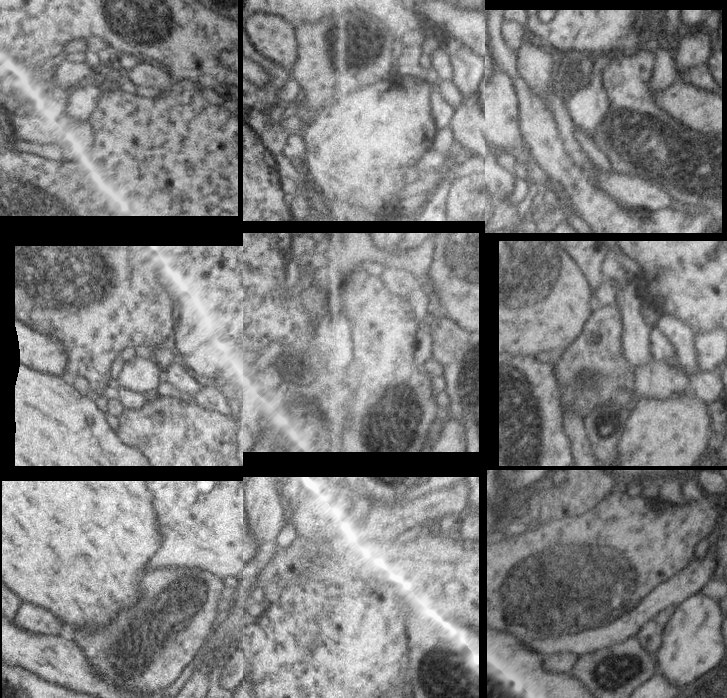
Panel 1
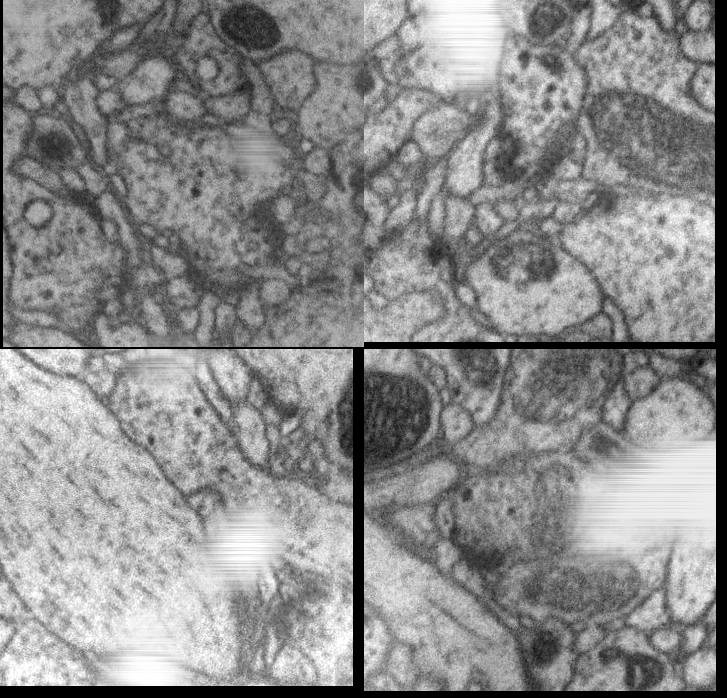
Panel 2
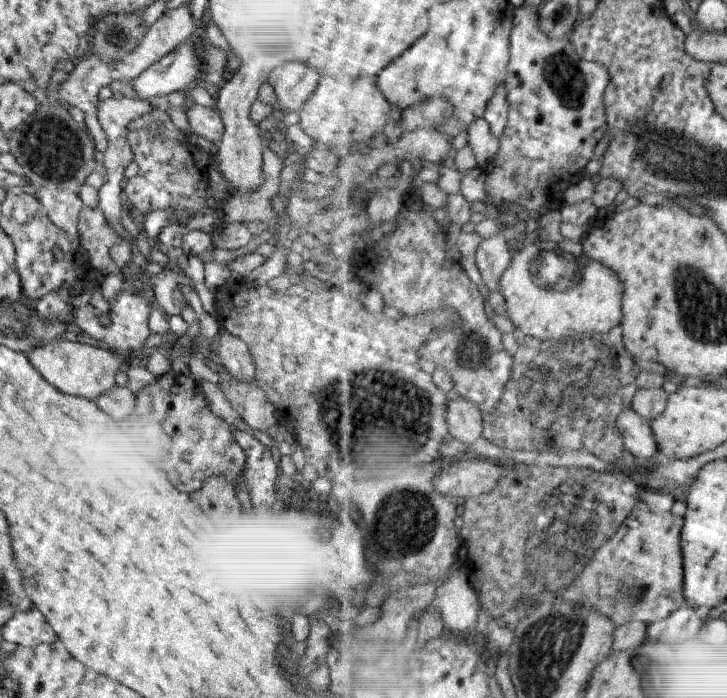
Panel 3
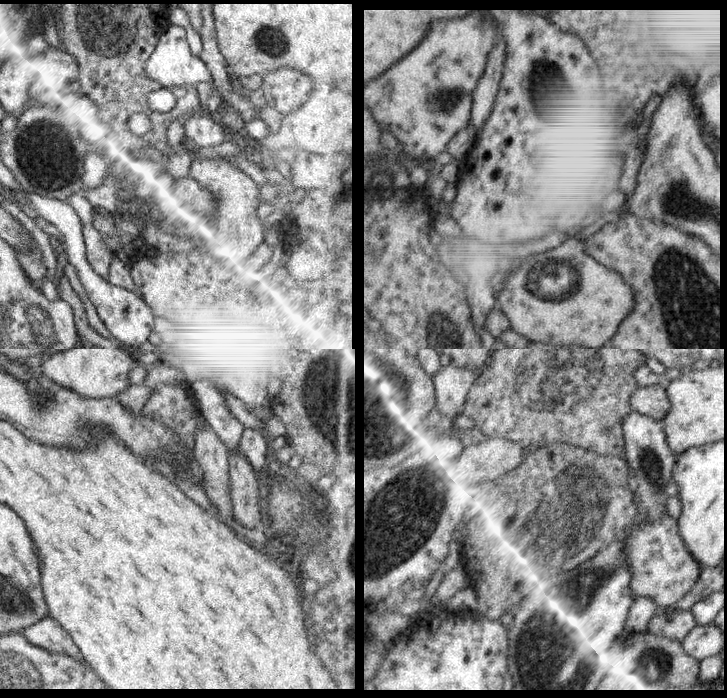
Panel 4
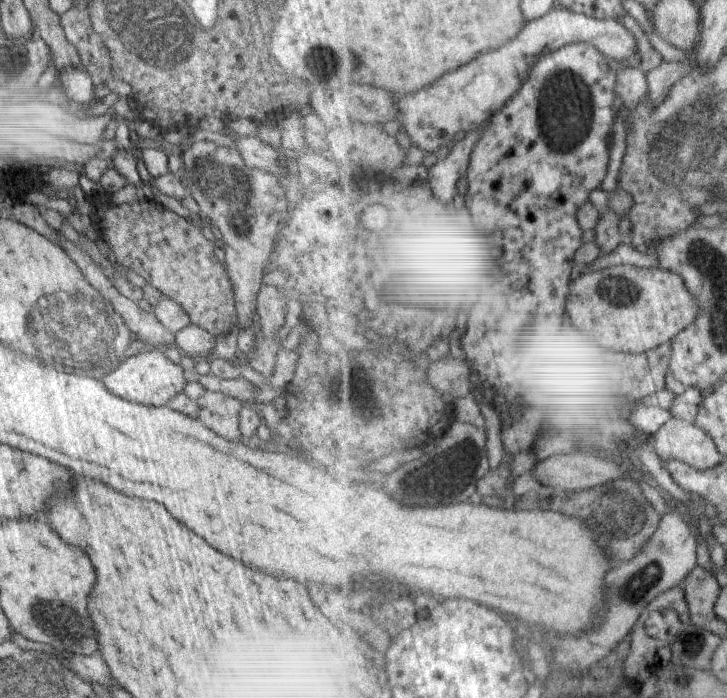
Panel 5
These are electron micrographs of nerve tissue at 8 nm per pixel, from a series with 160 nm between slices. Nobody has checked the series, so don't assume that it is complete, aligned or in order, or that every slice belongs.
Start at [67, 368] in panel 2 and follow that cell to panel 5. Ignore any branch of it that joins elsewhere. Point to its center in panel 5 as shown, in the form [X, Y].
[149, 379]

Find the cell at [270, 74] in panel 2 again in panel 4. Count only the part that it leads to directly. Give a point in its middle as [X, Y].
[284, 90]

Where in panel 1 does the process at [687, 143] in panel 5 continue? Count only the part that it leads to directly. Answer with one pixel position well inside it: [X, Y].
[706, 112]

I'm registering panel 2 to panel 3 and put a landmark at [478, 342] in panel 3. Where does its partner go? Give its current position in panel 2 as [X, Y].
[466, 335]

